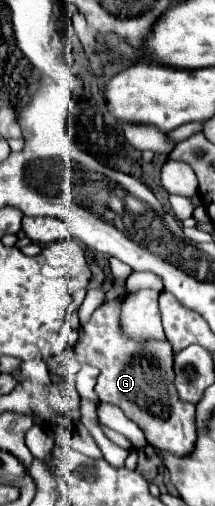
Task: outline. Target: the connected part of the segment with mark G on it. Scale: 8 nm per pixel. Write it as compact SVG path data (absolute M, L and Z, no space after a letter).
M117 298L97 308L84 326L84 337L78 340L77 348L83 350L87 364L101 370L97 376L95 394L99 402L119 406L129 420L141 426L149 444L175 456L189 456L197 444L195 404L181 402L177 390L173 388L175 374L169 342L141 344L125 340L119 330L119 306L121 300Z

